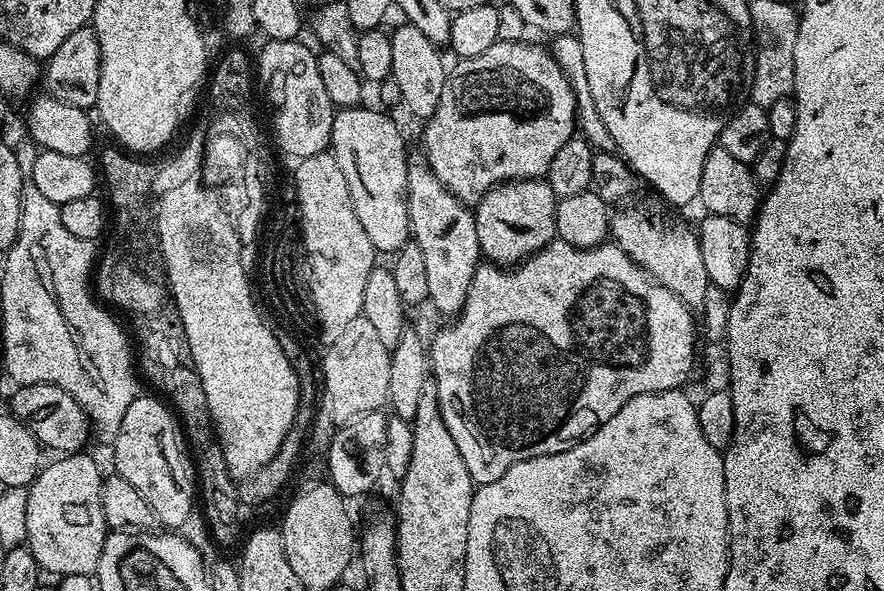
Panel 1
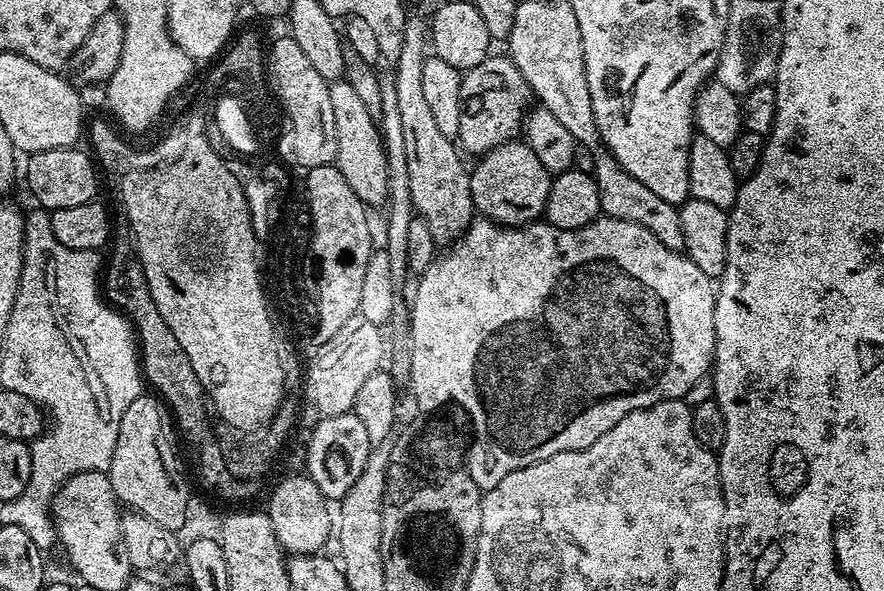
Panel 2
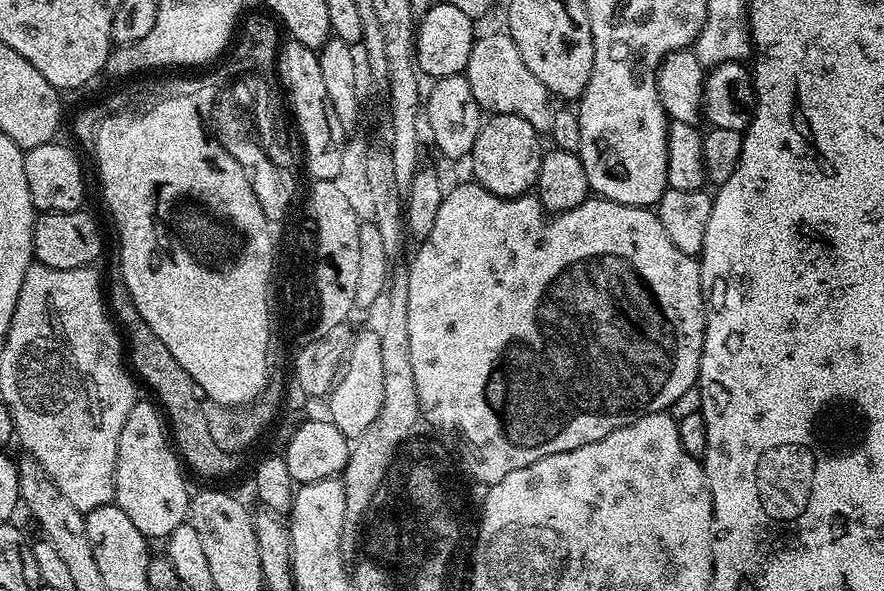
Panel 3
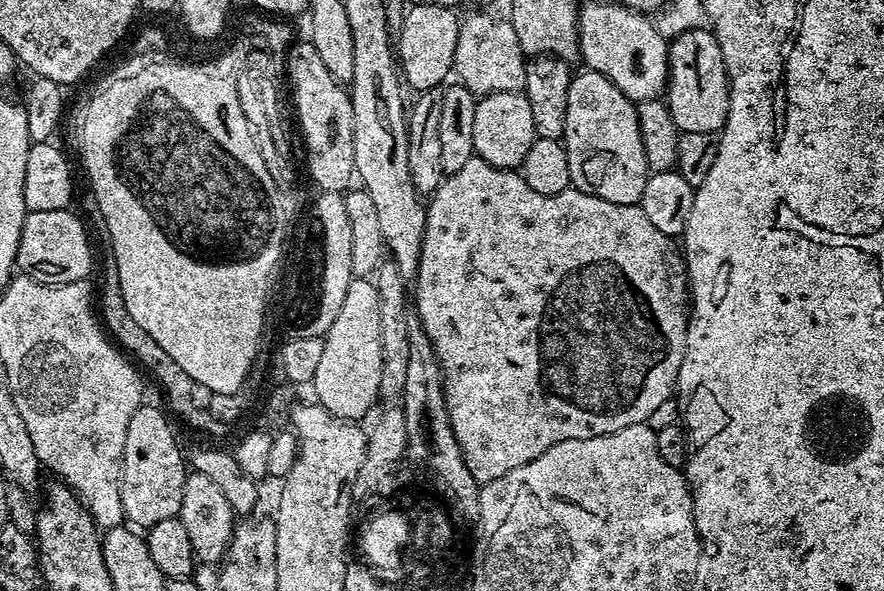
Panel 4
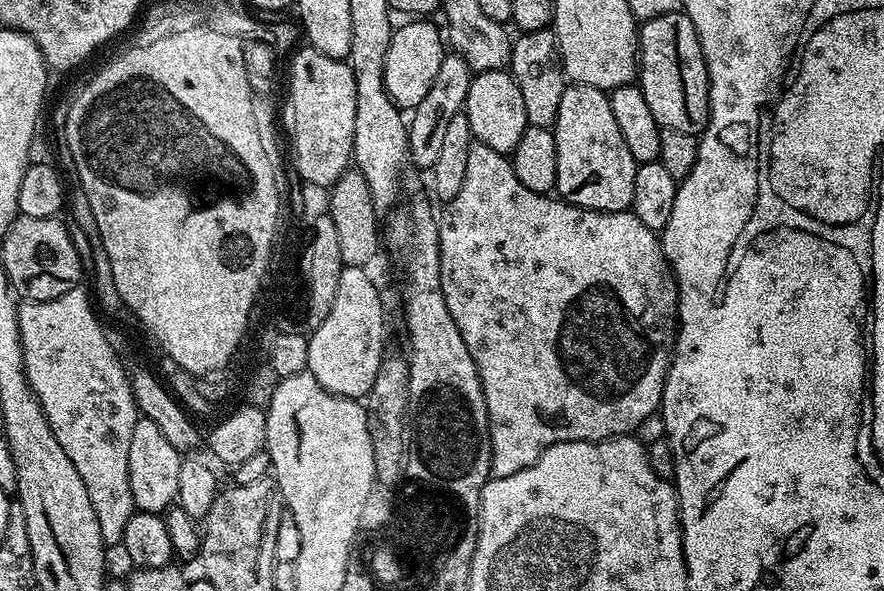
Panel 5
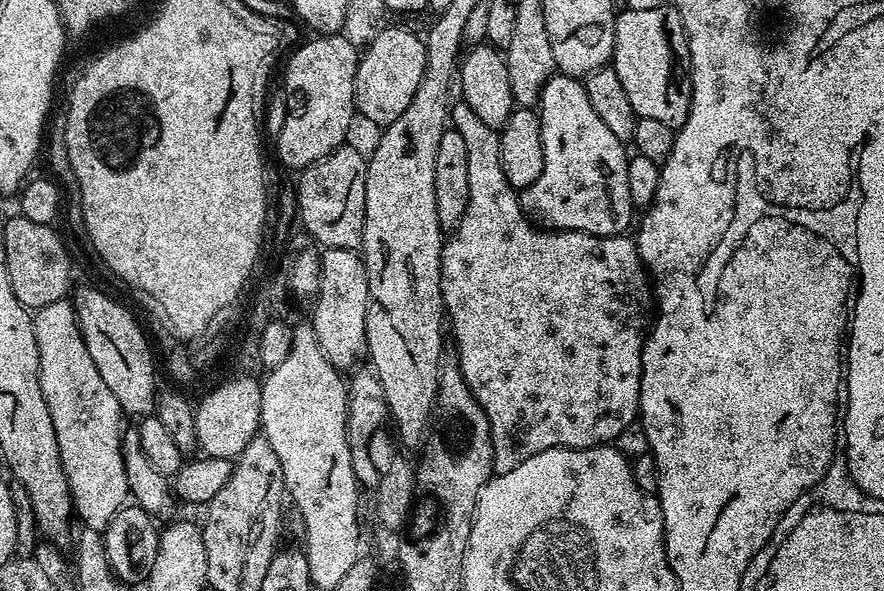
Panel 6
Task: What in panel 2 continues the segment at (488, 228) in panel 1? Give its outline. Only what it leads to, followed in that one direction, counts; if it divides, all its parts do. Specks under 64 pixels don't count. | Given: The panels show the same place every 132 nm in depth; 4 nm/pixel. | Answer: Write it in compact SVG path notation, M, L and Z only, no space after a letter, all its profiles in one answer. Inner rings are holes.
M509 139L494 150L483 153L470 172L472 207L483 219L503 224L506 228L518 228L539 221L544 214L546 198L550 194L552 176L538 162L534 150L526 142Z

